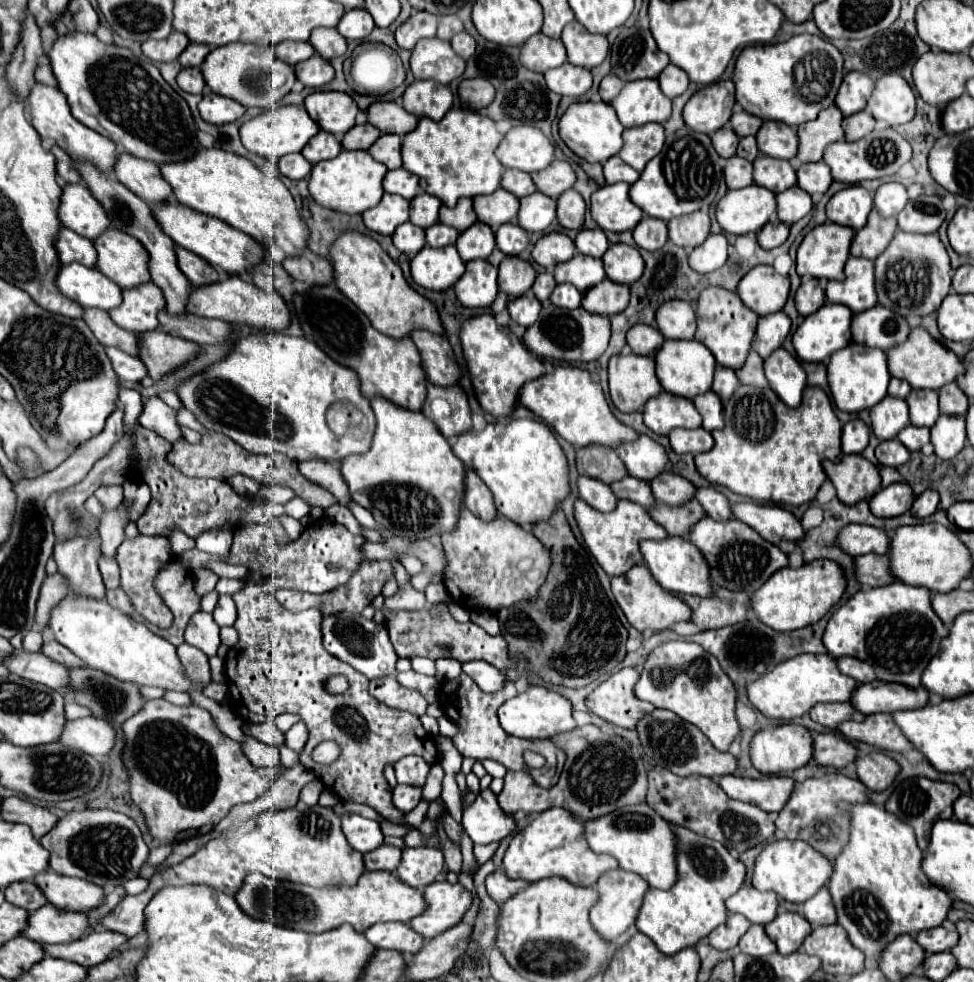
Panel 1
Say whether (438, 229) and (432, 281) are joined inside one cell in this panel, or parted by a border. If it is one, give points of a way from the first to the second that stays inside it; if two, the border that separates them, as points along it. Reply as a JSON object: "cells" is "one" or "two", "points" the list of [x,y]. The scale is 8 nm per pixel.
{"cells":"two","points":[[426,245],[429,245],[431,246],[431,248],[436,249],[443,249],[445,248],[445,246],[455,245]]}

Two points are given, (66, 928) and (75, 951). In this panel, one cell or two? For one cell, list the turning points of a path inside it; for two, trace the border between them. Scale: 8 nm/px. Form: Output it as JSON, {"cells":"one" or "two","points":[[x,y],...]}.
{"cells":"two","points":[[43,945],[68,944],[69,942],[76,942],[77,940],[83,938],[83,936],[86,936],[88,933],[90,933],[91,930]]}

